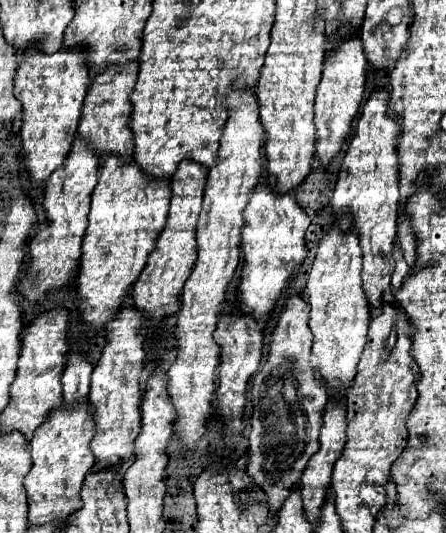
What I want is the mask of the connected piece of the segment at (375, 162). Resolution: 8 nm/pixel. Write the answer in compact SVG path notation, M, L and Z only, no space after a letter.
M387 87L375 89L363 105L363 111L357 121L355 135L345 151L343 165L339 171L339 179L333 191L333 211L343 229L355 225L359 233L359 243L363 249L363 289L367 293L369 305L377 307L383 297L393 303L391 295L391 275L395 269L395 261L391 257L391 247L397 235L397 219L399 219L399 159L395 151L395 143L399 141L399 121L387 115L387 101L391 91Z

